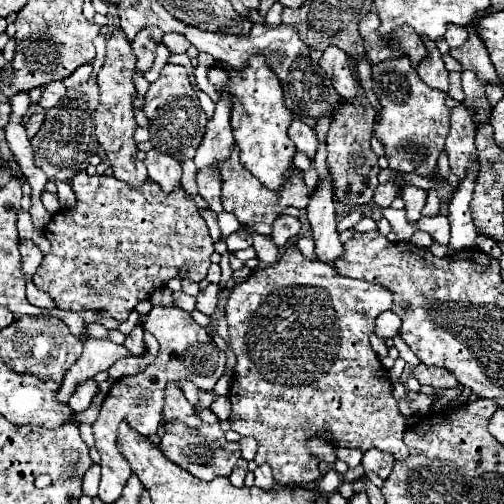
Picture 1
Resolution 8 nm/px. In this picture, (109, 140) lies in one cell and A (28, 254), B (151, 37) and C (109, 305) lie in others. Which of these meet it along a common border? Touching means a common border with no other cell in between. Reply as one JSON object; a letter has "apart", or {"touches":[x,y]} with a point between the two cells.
{"A":"apart","B":{"touches":[135,56]},"C":{"touches":[128,182]}}

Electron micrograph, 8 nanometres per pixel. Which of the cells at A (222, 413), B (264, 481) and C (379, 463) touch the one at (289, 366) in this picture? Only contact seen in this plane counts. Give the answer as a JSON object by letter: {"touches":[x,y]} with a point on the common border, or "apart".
{"A":{"touches":[231,406]},"B":{"touches":[271,472]},"C":{"touches":[383,450]}}

